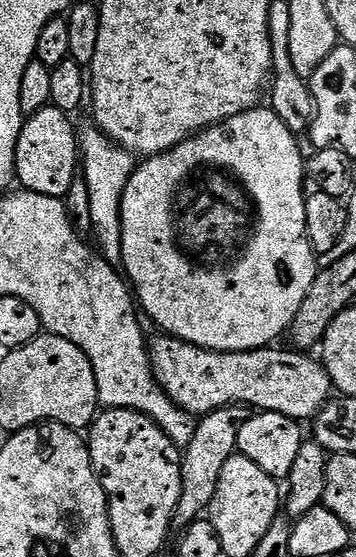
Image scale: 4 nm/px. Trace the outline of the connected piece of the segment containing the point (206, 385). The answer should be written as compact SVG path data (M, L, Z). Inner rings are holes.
M156 336L160 337L151 338L148 346L152 374L171 401L193 415L238 405L252 411L286 415L304 423L315 418L334 393L332 380L323 364L304 351L265 347L247 349L244 353L216 353L176 337Z

